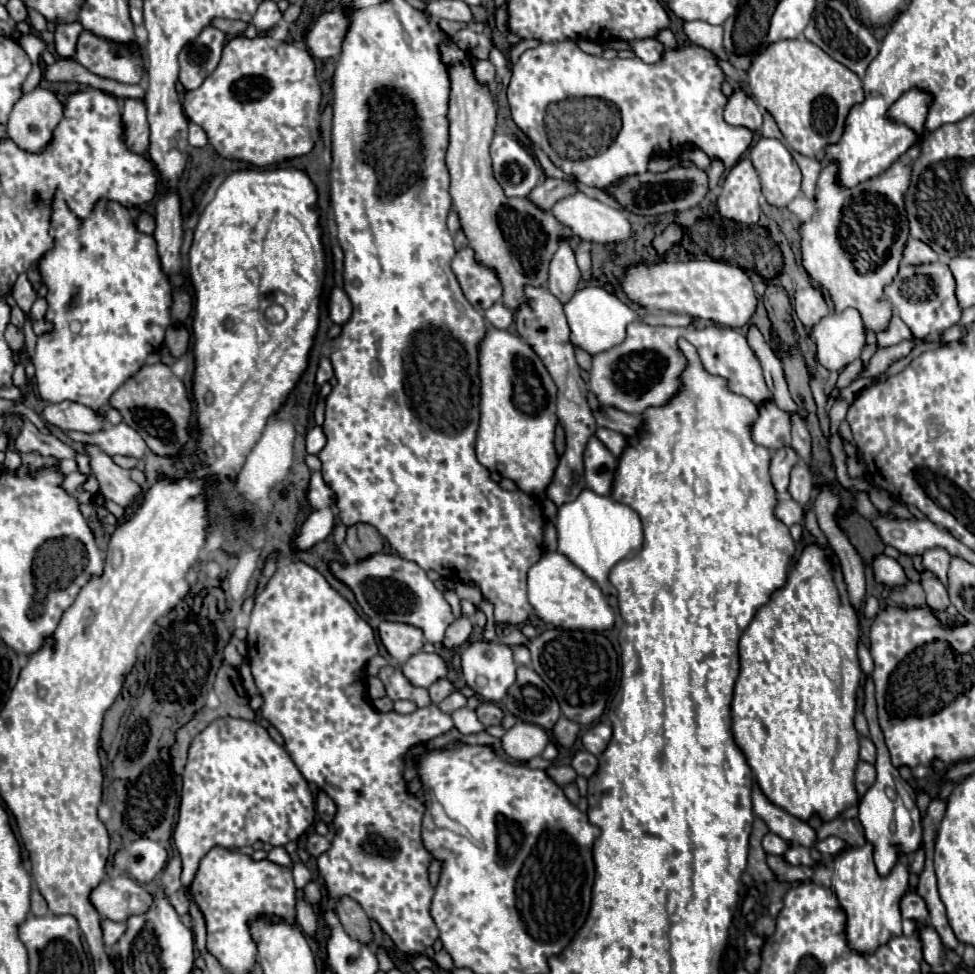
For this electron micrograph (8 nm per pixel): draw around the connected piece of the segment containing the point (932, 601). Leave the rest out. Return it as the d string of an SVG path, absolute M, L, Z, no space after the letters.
M928 569L922 571L920 581L922 581L922 587L926 591L926 603L930 609L946 609L950 605L950 601L946 597L946 587L932 571L928 571Z

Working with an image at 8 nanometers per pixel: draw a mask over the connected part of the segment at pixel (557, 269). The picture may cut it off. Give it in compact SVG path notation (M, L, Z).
M560 241L560 249L556 251L550 263L548 291L564 305L578 291L578 285L580 285L580 271L574 259L574 251L568 241Z

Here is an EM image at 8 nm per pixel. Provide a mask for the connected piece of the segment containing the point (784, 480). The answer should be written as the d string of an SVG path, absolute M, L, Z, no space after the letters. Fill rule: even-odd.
M782 447L774 453L770 463L770 475L778 493L784 493L788 489L788 477L796 463L798 463L798 455L794 453L792 447Z

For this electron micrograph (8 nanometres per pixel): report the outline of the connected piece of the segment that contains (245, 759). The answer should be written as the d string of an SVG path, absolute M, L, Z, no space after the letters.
M222 717L198 733L182 773L180 819L174 843L182 857L182 885L194 879L200 859L214 847L246 847L256 841L286 845L314 821L314 797L288 751L256 721Z

